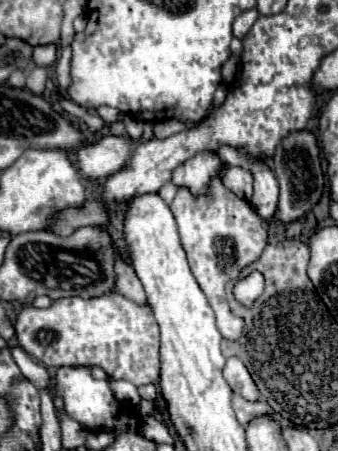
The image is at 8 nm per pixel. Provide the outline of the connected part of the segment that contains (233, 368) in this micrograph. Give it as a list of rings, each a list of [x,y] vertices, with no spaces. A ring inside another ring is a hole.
[[[230,357],[224,367],[224,379],[232,387],[234,393],[248,401],[258,401],[258,387],[254,385],[246,365],[238,357]]]

